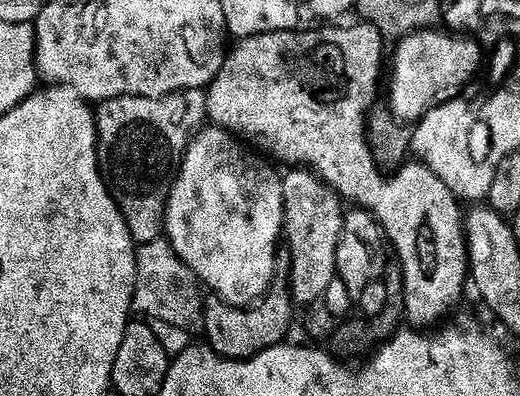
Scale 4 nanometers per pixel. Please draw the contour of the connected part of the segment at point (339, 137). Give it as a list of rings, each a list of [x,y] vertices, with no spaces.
[[[361,21],[355,22],[355,24],[355,27],[322,25],[319,31],[302,31],[303,29],[277,31],[276,33],[264,33],[256,37],[237,40],[229,48],[226,58],[222,60],[220,73],[210,83],[206,91],[206,113],[209,122],[213,126],[223,127],[231,135],[241,137],[247,144],[253,145],[259,152],[265,153],[267,156],[275,155],[275,157],[270,157],[277,160],[279,164],[290,163],[286,165],[294,169],[309,169],[313,171],[319,179],[323,179],[343,200],[349,201],[351,199],[354,202],[351,204],[369,211],[378,220],[378,225],[382,228],[389,246],[393,250],[394,247],[398,250],[396,261],[402,266],[404,309],[406,310],[405,322],[414,329],[430,329],[443,322],[441,319],[461,301],[466,287],[468,291],[470,248],[464,234],[464,207],[458,196],[452,193],[452,189],[448,189],[448,185],[444,185],[444,181],[440,181],[440,177],[436,173],[432,173],[432,169],[428,169],[426,164],[421,161],[407,162],[405,165],[399,167],[397,171],[390,174],[379,171],[366,140],[366,116],[369,115],[370,108],[374,106],[376,100],[379,98],[378,78],[382,75],[382,46],[384,46],[384,40],[381,33],[372,24]]]

